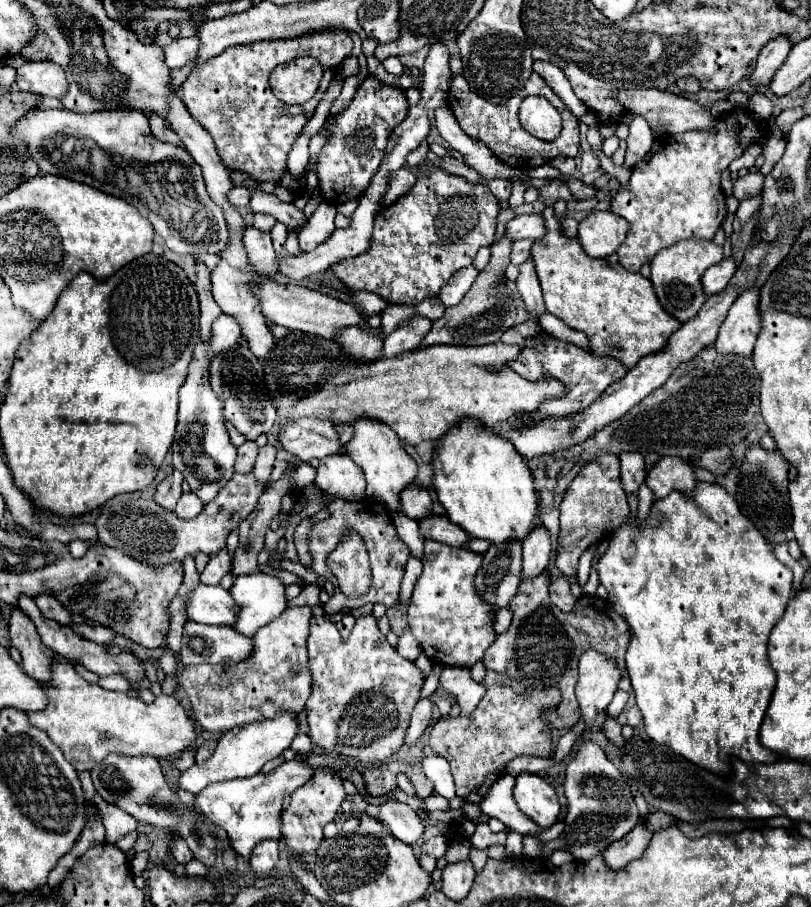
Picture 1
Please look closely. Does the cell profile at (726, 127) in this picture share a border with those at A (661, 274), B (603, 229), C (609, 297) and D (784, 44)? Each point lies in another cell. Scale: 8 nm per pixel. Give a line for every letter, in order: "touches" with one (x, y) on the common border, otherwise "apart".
A: touches (677, 242)
B: touches (625, 221)
C: touches (628, 269)
D: apart

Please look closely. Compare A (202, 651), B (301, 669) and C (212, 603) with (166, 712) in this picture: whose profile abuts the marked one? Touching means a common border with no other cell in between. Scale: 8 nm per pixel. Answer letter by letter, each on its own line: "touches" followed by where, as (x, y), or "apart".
A: apart
B: touches (192, 719)
C: apart

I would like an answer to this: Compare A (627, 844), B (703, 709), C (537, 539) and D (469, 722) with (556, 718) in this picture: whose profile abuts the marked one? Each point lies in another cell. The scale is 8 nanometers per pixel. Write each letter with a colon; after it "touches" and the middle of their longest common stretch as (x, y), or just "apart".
A: apart
B: touches (628, 630)
C: touches (533, 577)
D: touches (553, 708)

